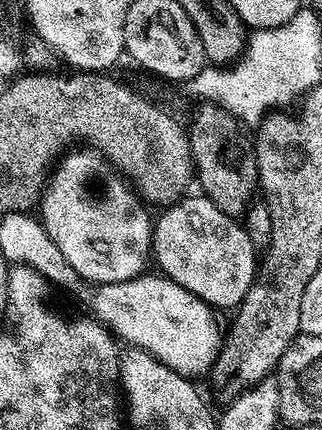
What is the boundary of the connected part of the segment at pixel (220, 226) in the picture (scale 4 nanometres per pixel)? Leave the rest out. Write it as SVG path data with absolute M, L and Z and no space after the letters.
M185 196L167 206L161 212L164 214L155 218L151 247L154 261L160 264L159 272L164 277L180 284L186 291L192 292L194 296L211 306L213 310L235 310L246 295L246 291L250 291L252 281L256 278L258 250L252 245L247 231L237 218L223 213L209 197L192 196Z

